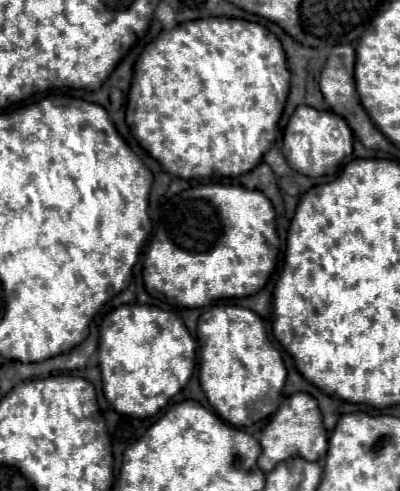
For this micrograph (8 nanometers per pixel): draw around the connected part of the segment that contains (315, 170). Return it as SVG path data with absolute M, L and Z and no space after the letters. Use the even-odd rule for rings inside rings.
M298 107L290 117L286 131L284 131L284 145L282 153L292 169L304 173L308 177L320 175L334 175L342 161L352 155L352 131L348 123L330 111L318 111L312 107Z

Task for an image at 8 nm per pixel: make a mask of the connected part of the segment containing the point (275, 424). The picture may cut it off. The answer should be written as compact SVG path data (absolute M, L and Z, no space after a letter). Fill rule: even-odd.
M294 393L286 397L286 401L280 405L280 409L272 415L270 423L262 431L260 437L262 455L258 457L258 467L266 473L272 471L280 461L288 457L302 457L306 461L318 461L326 455L328 447L328 433L322 425L322 413L316 405L316 399L308 393Z

